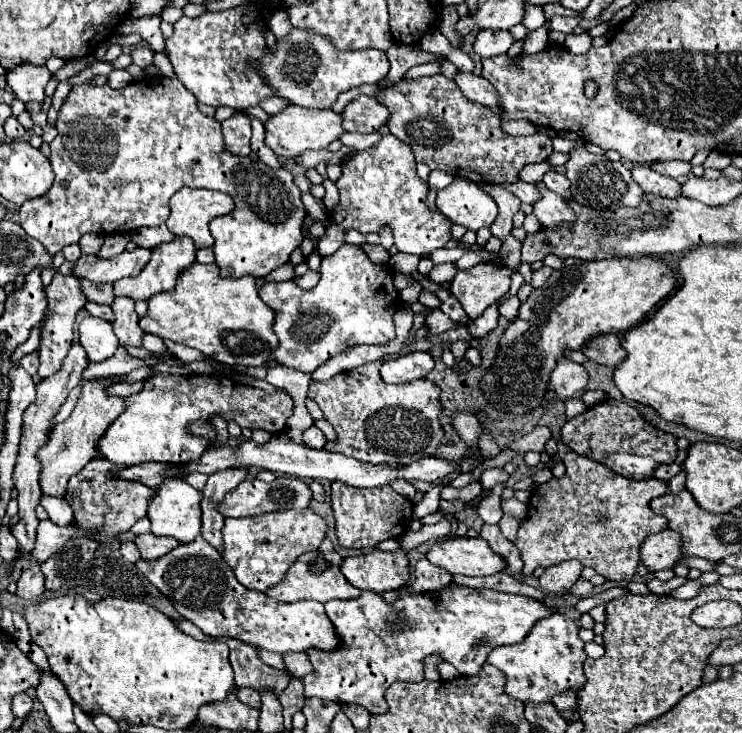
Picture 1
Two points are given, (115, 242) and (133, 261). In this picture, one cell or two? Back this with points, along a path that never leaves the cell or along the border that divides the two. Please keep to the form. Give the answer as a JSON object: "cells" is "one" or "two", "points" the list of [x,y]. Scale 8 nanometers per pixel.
{"cells":"two","points":[[97,255],[101,259],[113,258],[114,256],[117,256],[118,254],[121,254],[122,252],[124,252],[124,250],[126,250]]}

